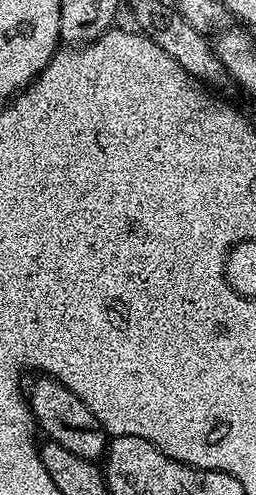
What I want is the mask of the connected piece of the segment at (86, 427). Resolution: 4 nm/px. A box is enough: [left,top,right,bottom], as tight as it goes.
[28,374,108,461]

